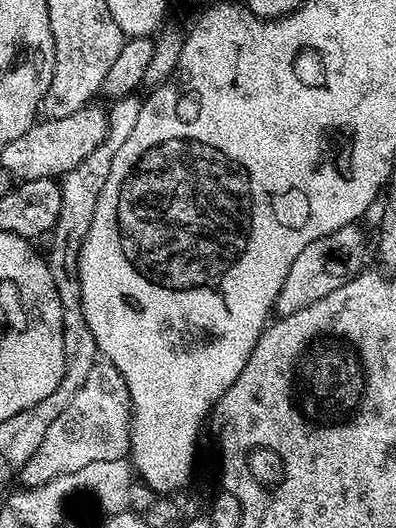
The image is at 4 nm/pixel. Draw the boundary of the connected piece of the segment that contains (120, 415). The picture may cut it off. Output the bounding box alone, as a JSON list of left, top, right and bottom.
[18,361,132,487]

